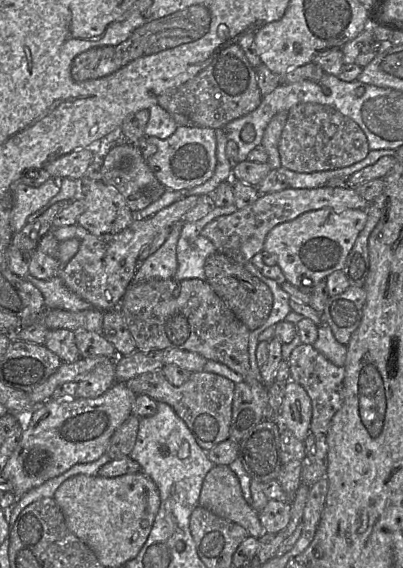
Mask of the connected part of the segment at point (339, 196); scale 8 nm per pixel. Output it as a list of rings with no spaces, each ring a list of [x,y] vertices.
[[[288,186],[281,191],[260,195],[253,204],[233,214],[216,218],[203,228],[201,234],[213,243],[218,252],[240,264],[247,264],[254,255],[263,251],[267,234],[278,224],[324,207],[366,210],[368,204],[356,189],[346,186],[323,186],[311,189]]]

